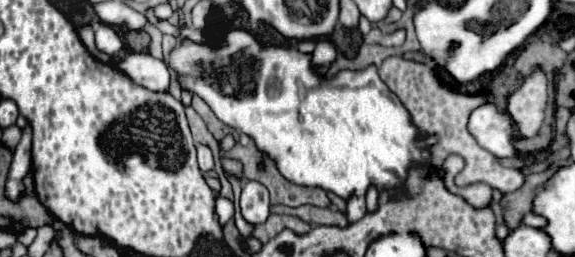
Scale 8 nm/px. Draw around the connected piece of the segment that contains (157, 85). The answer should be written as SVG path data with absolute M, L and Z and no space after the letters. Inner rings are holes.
M147 52L129 54L125 60L117 64L117 68L129 78L133 78L133 82L137 82L139 86L145 86L155 92L169 90L169 84L171 84L169 68L165 66L165 62L153 58Z

